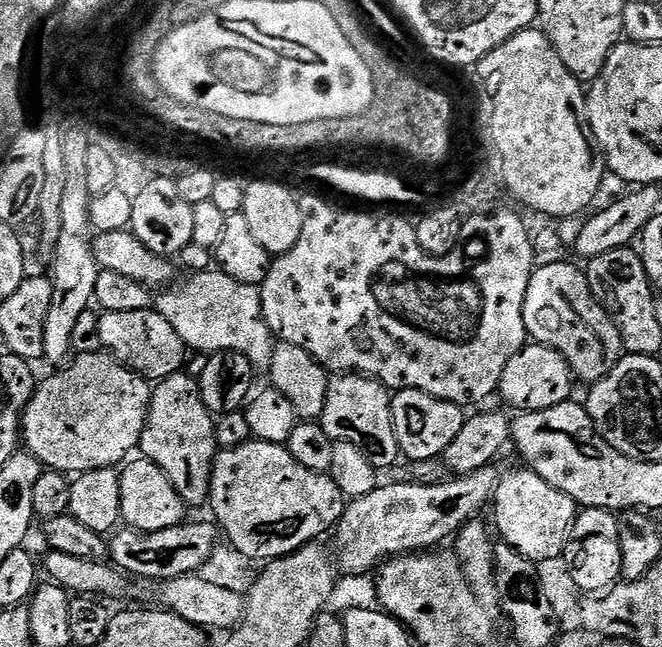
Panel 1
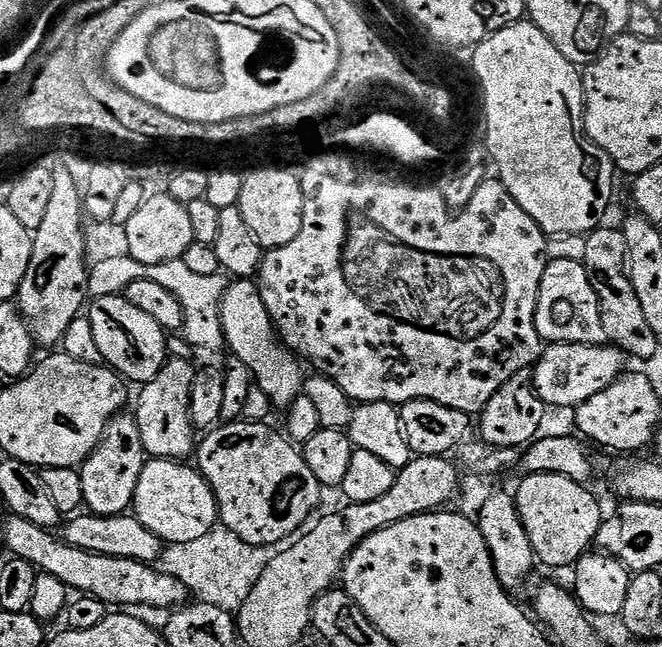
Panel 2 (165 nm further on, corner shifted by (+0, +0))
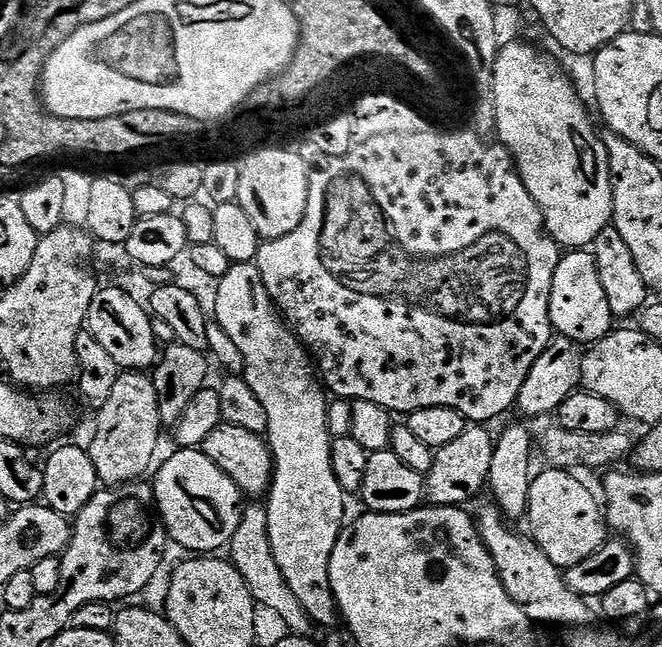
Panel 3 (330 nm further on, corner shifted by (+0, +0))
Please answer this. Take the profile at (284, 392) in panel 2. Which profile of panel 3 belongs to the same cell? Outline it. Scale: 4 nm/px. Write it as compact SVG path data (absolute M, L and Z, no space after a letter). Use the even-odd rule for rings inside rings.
M255 263L233 264L215 288L214 320L220 324L222 330L226 330L226 334L230 334L234 346L238 346L244 359L243 383L254 390L268 419L266 439L268 449L272 452L272 482L266 493L266 507L274 559L282 570L282 578L286 578L290 590L294 590L298 602L302 602L302 610L306 610L313 623L318 626L332 624L338 620L338 609L334 590L330 586L330 558L334 554L340 530L346 524L346 494L338 478L334 478L334 466L330 458L334 437L328 428L329 397L323 383L318 379L318 372L308 349L297 340L295 332L277 312L276 303L270 298L266 282L262 282L262 274L258 274Z

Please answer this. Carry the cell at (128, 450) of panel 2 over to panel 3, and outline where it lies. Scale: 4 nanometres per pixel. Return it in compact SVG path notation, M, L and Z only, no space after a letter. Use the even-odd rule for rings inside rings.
M144 370L121 371L118 382L114 382L114 394L95 413L96 433L92 444L87 445L94 470L98 470L101 485L130 484L141 479L148 467L151 469L152 455L160 444L162 425L158 414L158 394L154 390L151 375Z

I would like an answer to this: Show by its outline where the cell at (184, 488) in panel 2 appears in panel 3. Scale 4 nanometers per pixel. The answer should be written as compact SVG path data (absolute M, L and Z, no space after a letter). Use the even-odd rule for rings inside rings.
M182 448L173 453L160 469L155 469L154 479L156 511L168 529L171 543L181 544L188 554L216 554L227 549L240 521L240 487L226 473L218 470L204 451Z

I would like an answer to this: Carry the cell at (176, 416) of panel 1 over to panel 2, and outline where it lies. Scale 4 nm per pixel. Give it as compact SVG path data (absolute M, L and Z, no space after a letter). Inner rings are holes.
M167 359L162 370L149 384L139 389L140 405L134 409L134 415L138 422L138 430L142 430L142 446L149 457L158 460L187 461L193 455L198 444L198 436L194 431L192 415L190 414L190 386L196 377L196 368L192 360Z

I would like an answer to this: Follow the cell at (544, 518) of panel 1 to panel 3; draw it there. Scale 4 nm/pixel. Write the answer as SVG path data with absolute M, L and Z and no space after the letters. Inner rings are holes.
M555 466L545 469L545 472L537 471L532 478L526 517L527 531L536 545L546 550L546 558L550 558L554 566L563 570L578 566L582 558L590 558L594 550L602 547L606 539L606 516L597 493L595 496L580 481L579 475Z

